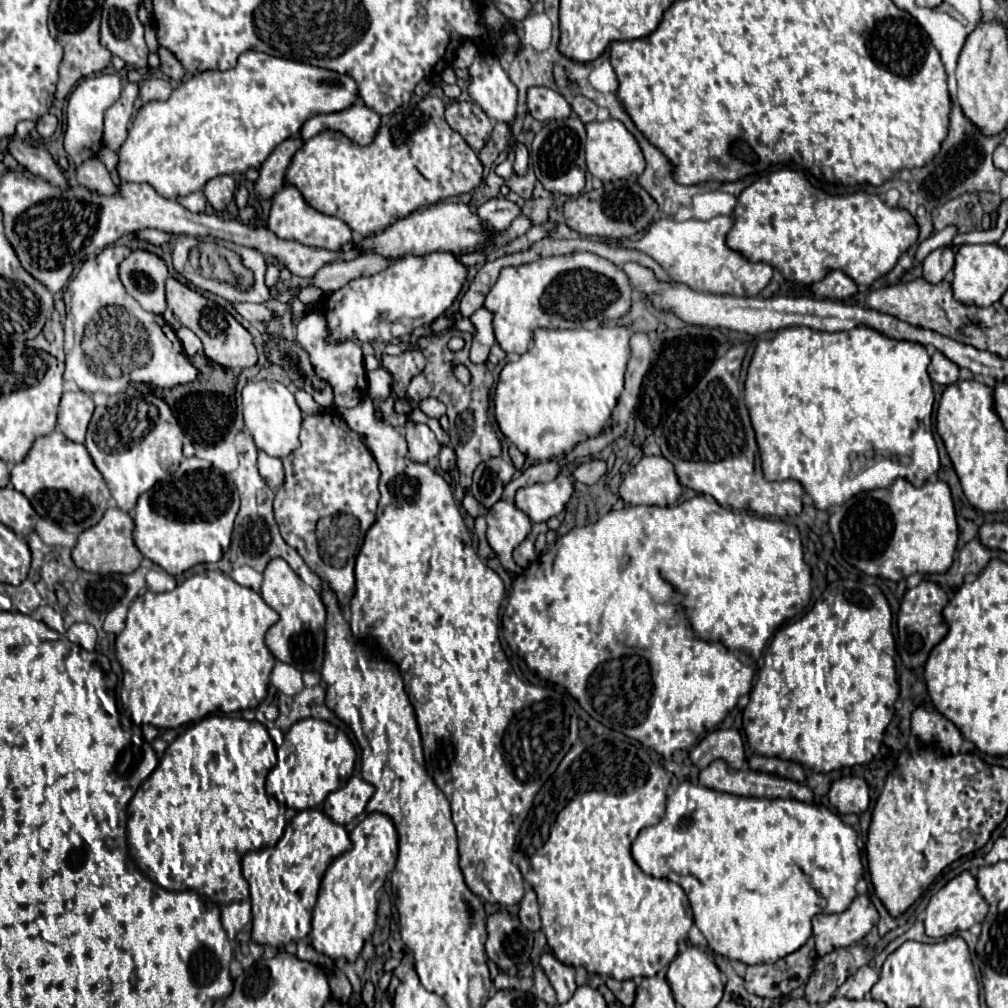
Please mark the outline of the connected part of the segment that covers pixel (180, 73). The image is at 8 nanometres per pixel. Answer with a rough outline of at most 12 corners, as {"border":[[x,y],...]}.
{"border":[[160,48],[160,70],[162,74],[180,82],[184,68],[174,54]]}

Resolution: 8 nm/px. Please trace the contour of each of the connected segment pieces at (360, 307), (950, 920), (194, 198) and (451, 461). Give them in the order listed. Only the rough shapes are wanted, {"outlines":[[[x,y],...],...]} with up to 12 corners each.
{"outlines":[[[404,256],[320,302],[328,342],[390,342],[432,324],[466,268]],[[962,872],[930,898],[926,934],[950,936],[982,922],[988,904]],[[202,190],[176,200],[190,212],[204,212],[206,196]],[[442,446],[439,453],[440,467],[450,471],[455,467],[453,449]]]}

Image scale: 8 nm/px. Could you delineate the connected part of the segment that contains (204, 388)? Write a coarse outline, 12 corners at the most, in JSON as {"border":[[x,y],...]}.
{"border":[[190,358],[200,378],[162,390],[196,444],[220,442],[236,416],[236,374]]}

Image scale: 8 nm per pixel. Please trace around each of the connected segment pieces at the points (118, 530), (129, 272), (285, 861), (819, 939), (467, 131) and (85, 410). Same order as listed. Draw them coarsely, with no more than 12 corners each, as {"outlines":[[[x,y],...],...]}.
{"outlines":[[[108,508],[78,534],[72,560],[98,574],[134,572],[132,516]],[[134,250],[120,262],[126,292],[144,310],[166,310],[168,268],[160,256]],[[302,810],[242,856],[252,940],[308,936],[318,886],[350,850],[344,826]],[[868,896],[812,918],[818,956],[860,942],[878,922]],[[474,102],[446,106],[446,122],[480,152],[492,122]],[[64,392],[58,428],[84,442],[94,402],[86,392]]]}

